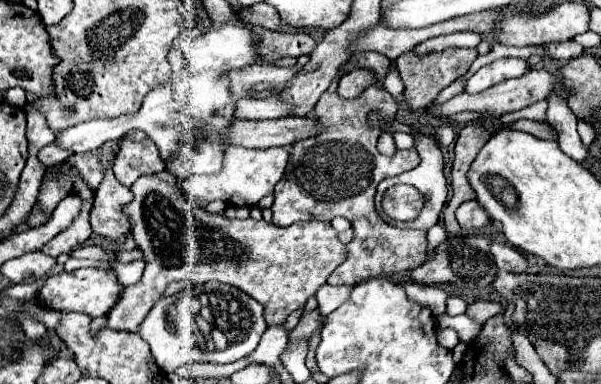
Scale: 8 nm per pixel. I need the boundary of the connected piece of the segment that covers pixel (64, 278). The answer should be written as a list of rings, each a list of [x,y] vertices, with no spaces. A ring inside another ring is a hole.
[[[76,269],[72,273],[60,273],[46,281],[46,285],[40,291],[38,301],[50,309],[64,309],[64,311],[76,311],[86,313],[90,317],[108,315],[110,309],[120,301],[122,297],[122,283],[118,281],[116,273],[110,269]]]

